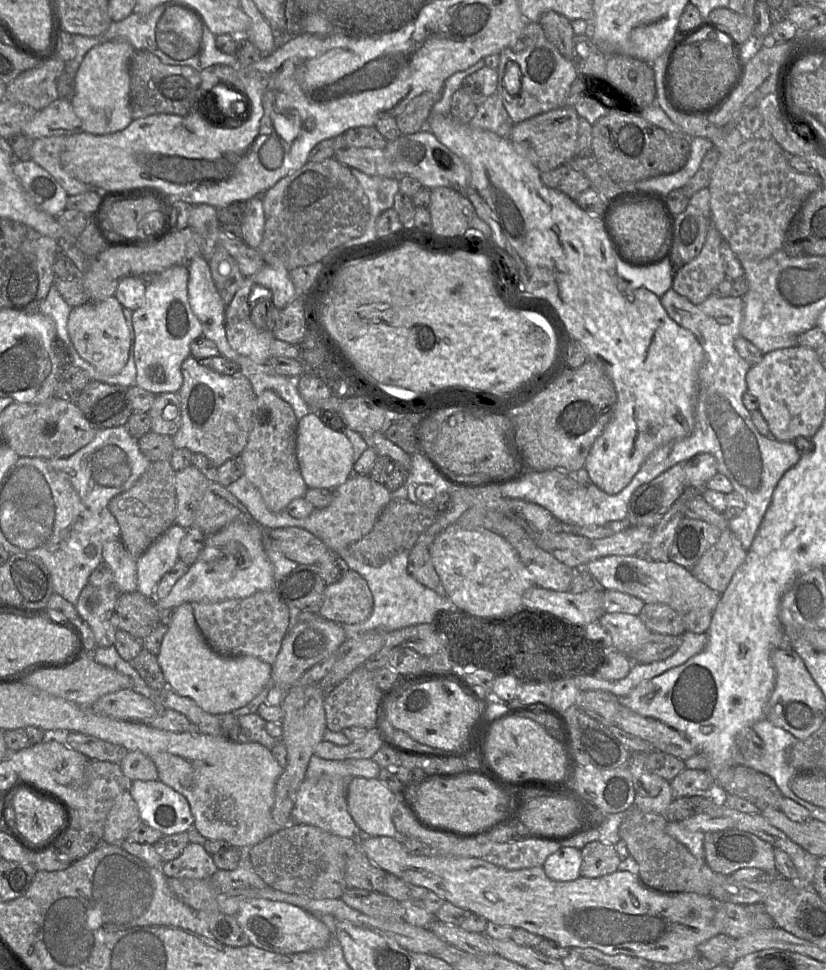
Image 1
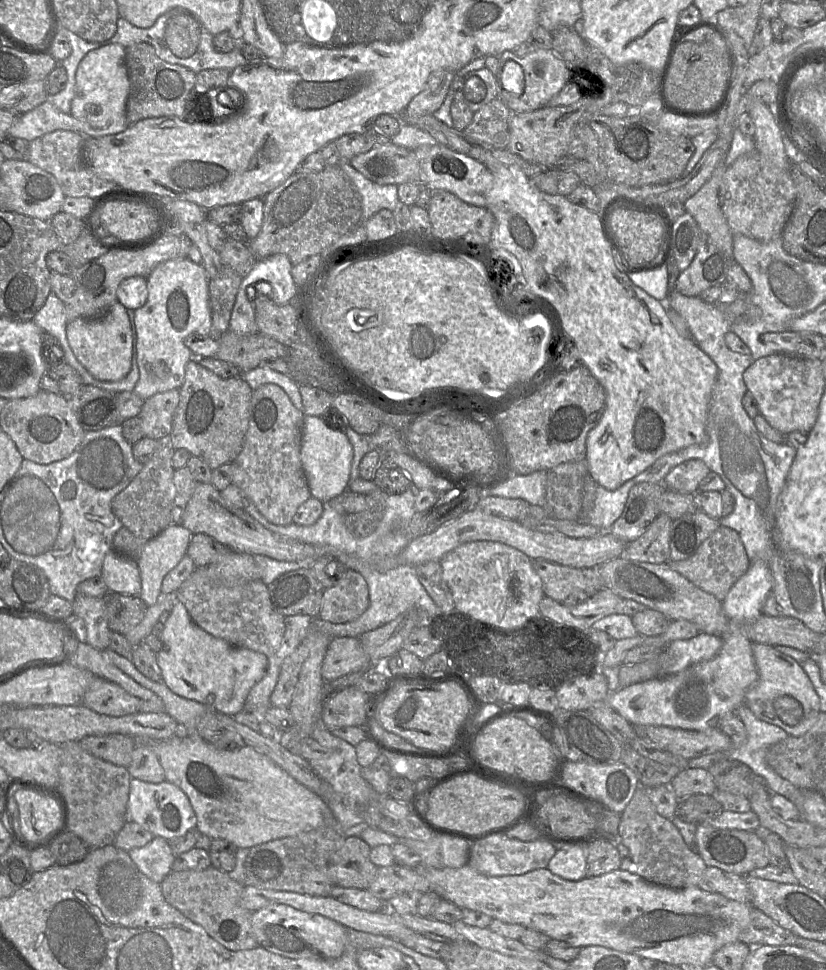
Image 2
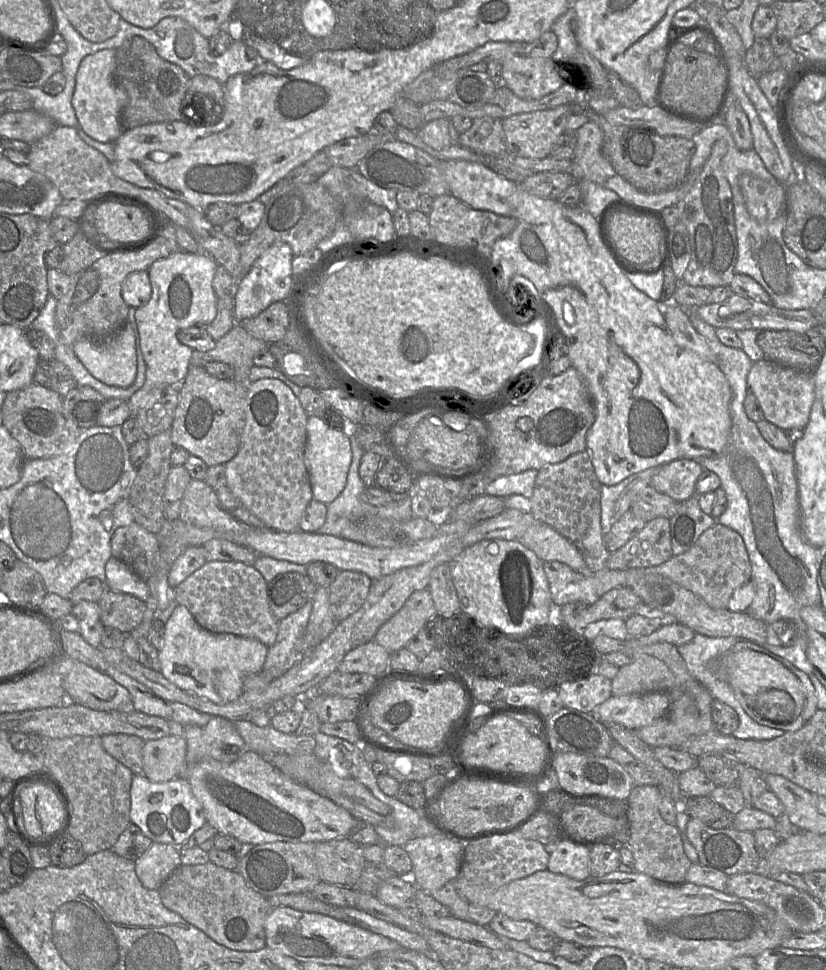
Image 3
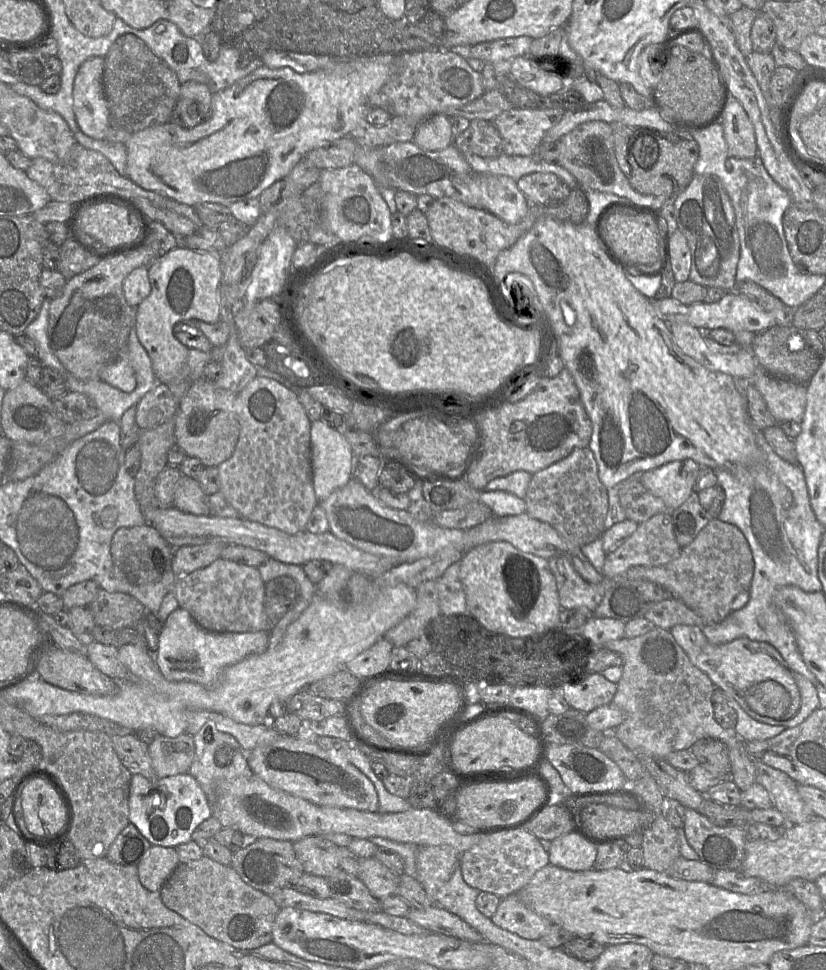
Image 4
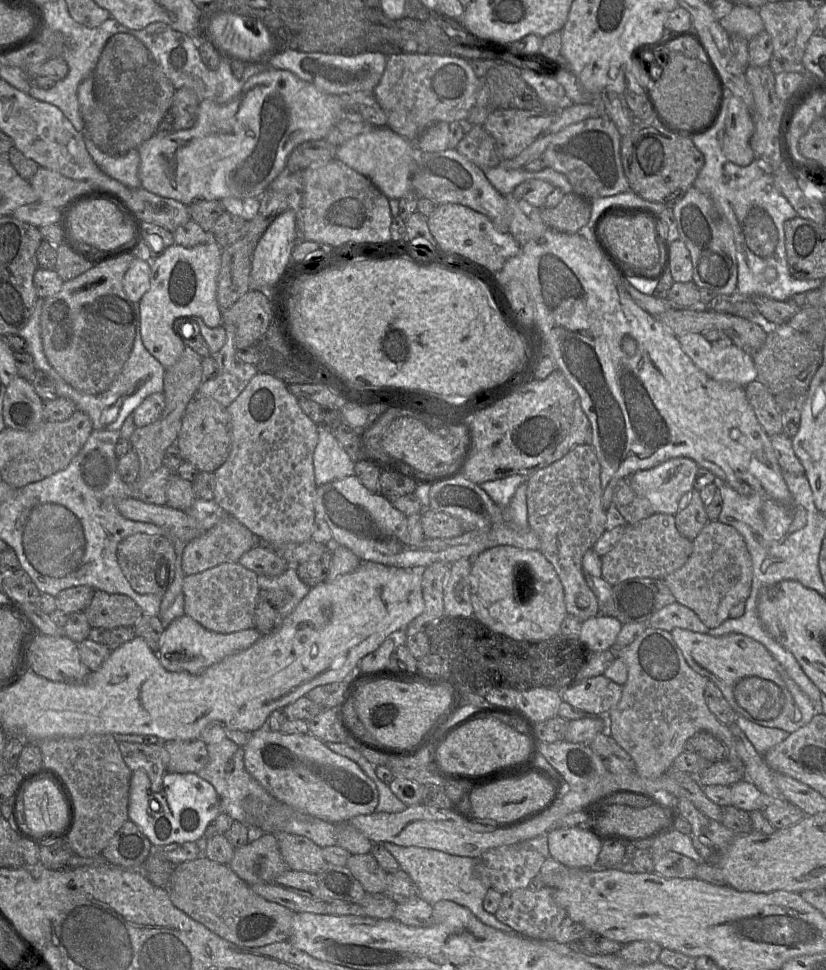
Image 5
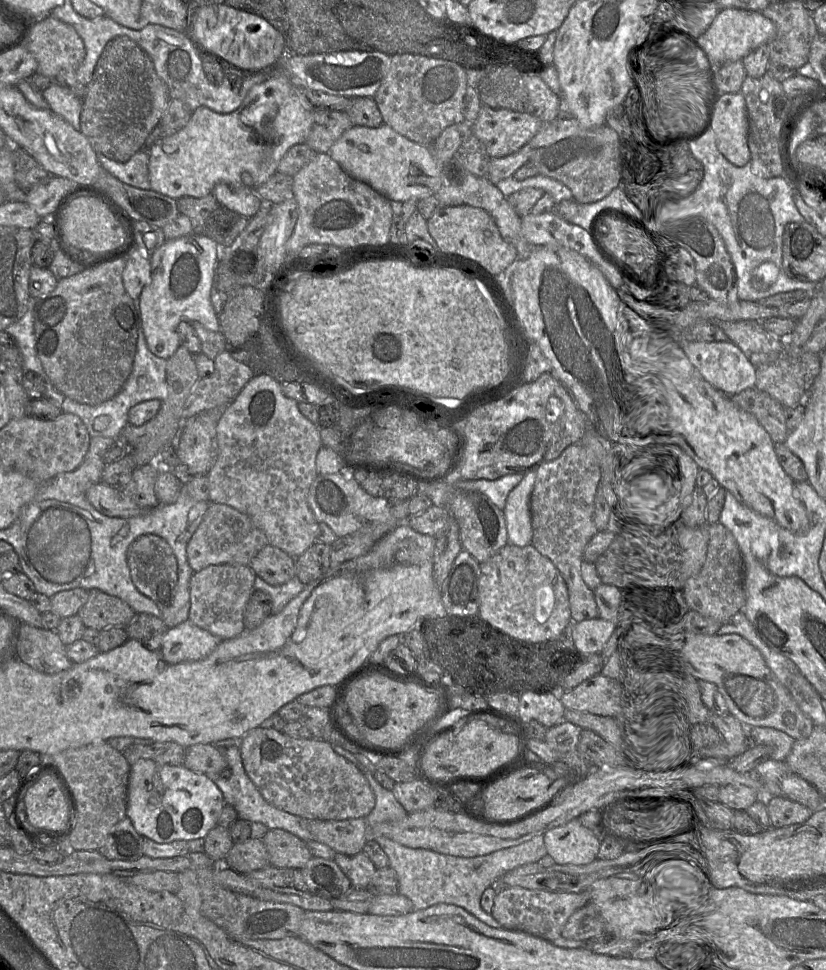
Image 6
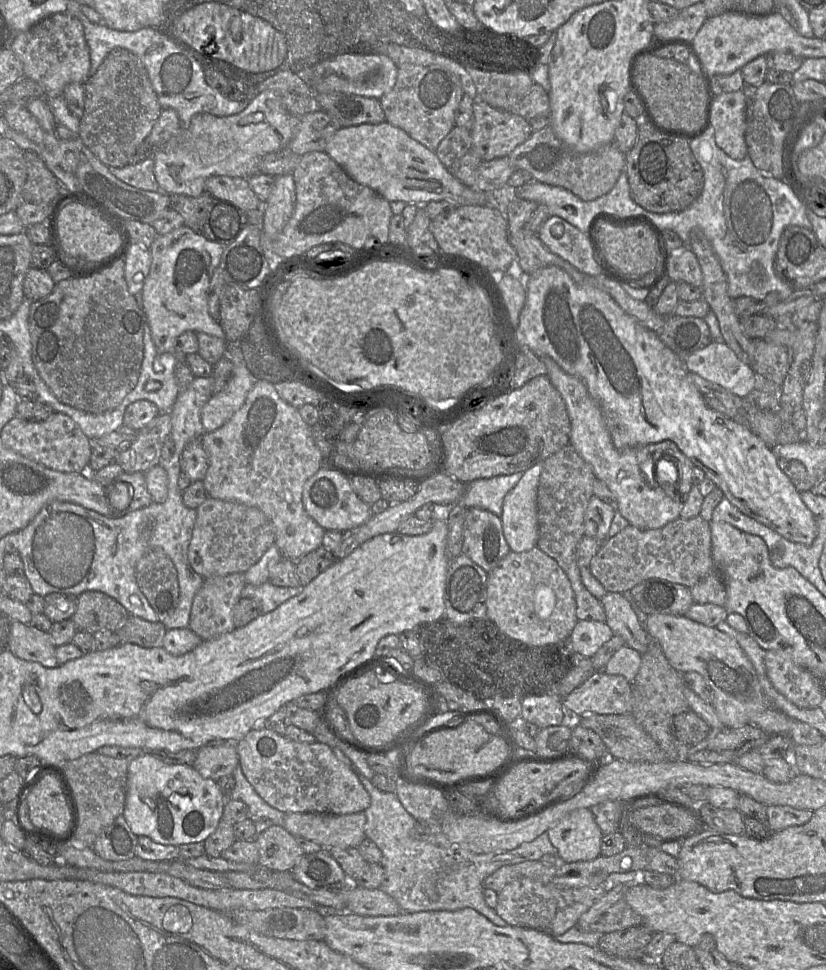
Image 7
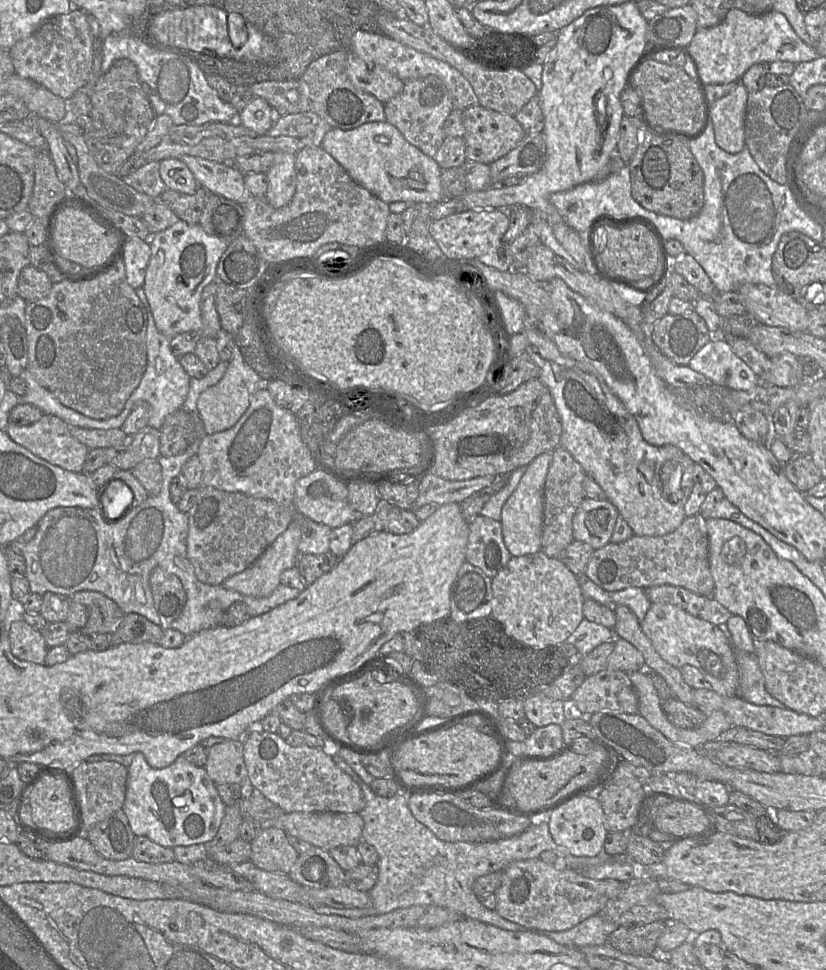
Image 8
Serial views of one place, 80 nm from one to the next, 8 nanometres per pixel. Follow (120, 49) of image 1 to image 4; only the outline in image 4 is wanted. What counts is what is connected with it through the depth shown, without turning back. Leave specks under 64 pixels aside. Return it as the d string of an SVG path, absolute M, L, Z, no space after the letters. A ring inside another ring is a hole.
M104 57L85 60L73 86L73 110L81 131L96 140L105 140L109 109L103 88Z

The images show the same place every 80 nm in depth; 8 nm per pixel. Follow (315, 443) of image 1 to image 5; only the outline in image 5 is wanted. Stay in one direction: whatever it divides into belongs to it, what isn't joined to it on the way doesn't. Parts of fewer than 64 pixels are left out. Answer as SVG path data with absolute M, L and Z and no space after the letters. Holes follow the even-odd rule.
M318 425L318 442L313 453L316 486L354 475L354 462L332 432Z

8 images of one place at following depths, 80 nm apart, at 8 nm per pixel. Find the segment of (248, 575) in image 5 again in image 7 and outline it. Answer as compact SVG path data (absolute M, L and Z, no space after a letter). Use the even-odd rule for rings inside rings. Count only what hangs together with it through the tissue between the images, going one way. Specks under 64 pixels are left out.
M232 573L226 576L204 579L203 585L193 599L189 628L203 641L219 637L234 630L234 608L242 598L242 590L246 584L244 573Z

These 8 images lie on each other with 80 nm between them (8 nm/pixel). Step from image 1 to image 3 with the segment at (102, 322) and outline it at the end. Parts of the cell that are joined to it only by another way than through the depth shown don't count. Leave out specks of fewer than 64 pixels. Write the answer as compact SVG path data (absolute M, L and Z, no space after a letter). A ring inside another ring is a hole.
M128 319L124 327L114 336L103 341L84 337L77 340L72 345L72 349L78 360L90 374L102 383L109 386L126 388L135 381L137 372L135 335Z

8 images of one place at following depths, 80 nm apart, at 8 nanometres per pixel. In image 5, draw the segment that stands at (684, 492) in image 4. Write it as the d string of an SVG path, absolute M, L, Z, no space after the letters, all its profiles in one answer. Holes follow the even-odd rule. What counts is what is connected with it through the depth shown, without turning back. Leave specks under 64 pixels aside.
M677 457L625 479L629 479L639 496L650 502L656 513L675 515L694 489L698 469L699 465L693 459Z

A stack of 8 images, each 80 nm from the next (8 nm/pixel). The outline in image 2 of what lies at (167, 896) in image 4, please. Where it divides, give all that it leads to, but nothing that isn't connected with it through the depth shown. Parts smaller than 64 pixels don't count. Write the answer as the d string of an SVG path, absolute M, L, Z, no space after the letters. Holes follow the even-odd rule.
M212 865L203 870L171 871L161 881L165 900L191 921L199 924L215 941L229 950L240 951L258 946L251 926L250 910L240 905L244 884Z

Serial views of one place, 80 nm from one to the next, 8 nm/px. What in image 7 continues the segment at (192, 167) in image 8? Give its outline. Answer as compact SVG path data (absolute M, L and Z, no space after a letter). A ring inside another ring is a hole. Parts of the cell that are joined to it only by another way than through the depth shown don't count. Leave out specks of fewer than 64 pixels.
M210 176L205 181L205 191L214 198L227 201L244 211L261 209L263 205L251 189L248 179L242 177Z

